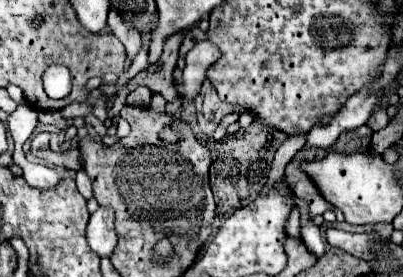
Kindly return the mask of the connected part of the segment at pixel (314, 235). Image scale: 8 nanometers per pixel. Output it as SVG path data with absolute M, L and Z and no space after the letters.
M293 197L293 201L301 209L301 239L307 245L307 249L319 259L325 255L325 243L321 241L319 227L313 221L307 221L307 203L297 197Z

